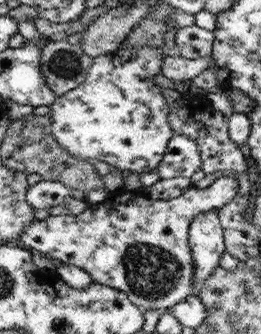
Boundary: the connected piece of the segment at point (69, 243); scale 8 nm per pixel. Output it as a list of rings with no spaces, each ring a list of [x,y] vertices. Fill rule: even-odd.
[[[221,174],[220,179],[211,184],[207,189],[192,185],[175,199],[153,199],[153,195],[147,195],[144,189],[124,189],[112,194],[100,206],[90,205],[87,210],[77,215],[50,215],[43,220],[35,218],[33,225],[25,228],[22,240],[26,247],[48,254],[57,264],[75,265],[89,273],[93,282],[125,292],[144,313],[153,309],[167,310],[196,291],[191,280],[195,278],[196,265],[193,264],[188,240],[189,226],[193,218],[209,210],[219,211],[227,202],[233,200],[239,188],[237,181],[229,174]]]

